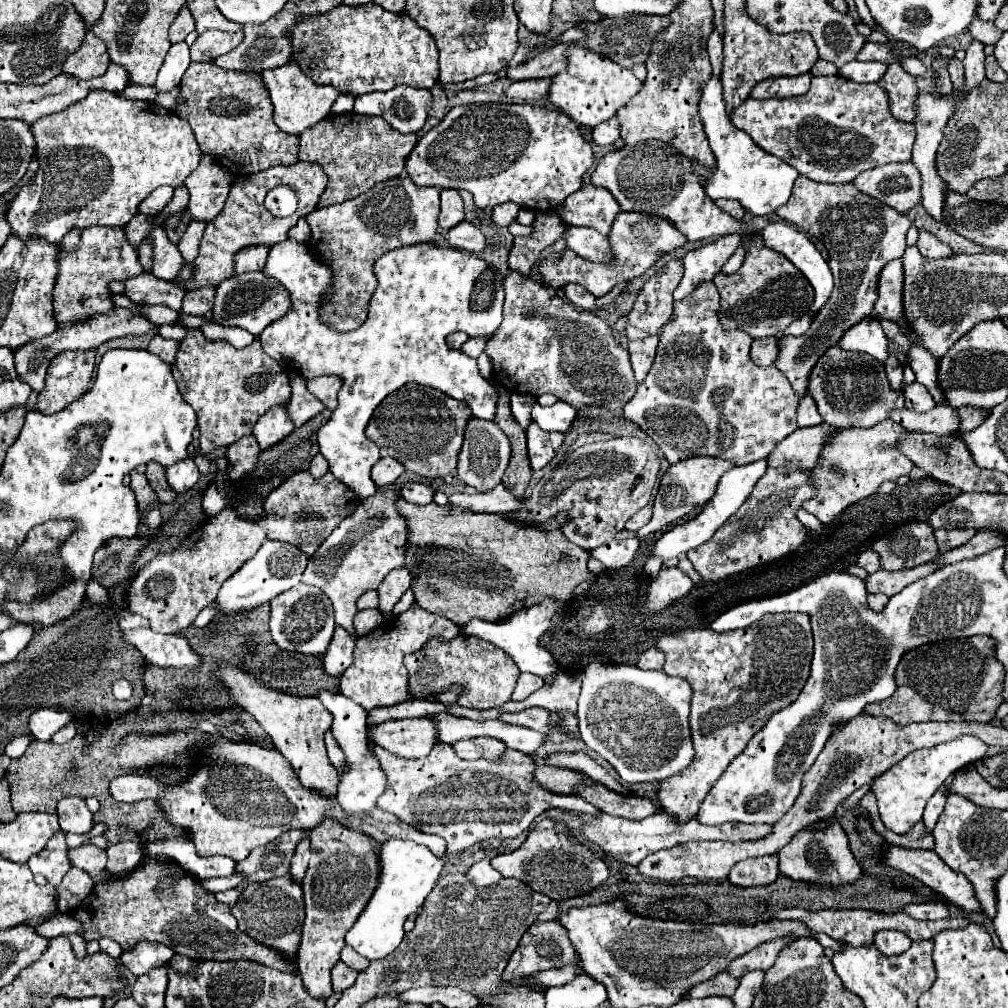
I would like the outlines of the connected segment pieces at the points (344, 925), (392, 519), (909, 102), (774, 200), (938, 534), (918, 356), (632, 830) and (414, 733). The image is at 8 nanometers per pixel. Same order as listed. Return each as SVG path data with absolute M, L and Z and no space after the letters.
M331 819L315 827L309 837L311 861L303 877L305 923L301 947L297 953L297 971L303 979L305 991L313 999L329 999L333 995L331 969L339 961L339 953L345 947L345 933L359 919L363 907L377 889L381 845L371 837L365 839L363 833L347 831L345 827L331 823Z
M385 489L375 495L363 499L359 507L347 515L337 529L321 543L321 547L311 555L309 565L303 573L303 583L319 587L333 603L335 623L341 625L353 639L359 639L353 617L355 617L355 601L371 589L377 589L387 573L393 569L405 567L407 553L407 523L401 511L397 509L399 491Z
M893 63L879 81L879 85L889 93L891 113L901 121L911 121L911 115L915 115L915 77Z
M713 77L709 83L705 83L699 103L699 115L703 119L709 145L717 159L717 171L711 175L711 179L707 179L705 191L711 199L735 199L753 215L775 213L777 207L787 203L799 173L779 157L765 153L747 133L729 123L729 119L725 117L725 103L721 93L721 81Z
M939 529L939 531L935 531L935 539L939 543L939 551L945 553L945 551L965 545L975 533L977 531L973 531L973 529Z
M915 343L915 347L911 347L909 367L917 375L917 381L923 383L931 391L935 403L943 403L943 393L939 393L937 383L935 383L935 367L937 367L937 361L939 359L927 355L927 351L923 351L923 347L919 347L917 343Z
M601 813L599 817L595 817L593 823L583 825L583 835L587 841L599 845L605 853L615 855L623 863L639 865L647 855L659 849L675 847L677 843L703 841L703 839L707 841L755 841L755 839L763 839L765 835L769 835L771 829L773 829L771 825L745 825L745 823L725 823L719 827L703 827L699 825L697 819L691 819L687 827L679 827L679 831L675 831L675 827L671 827L667 819L659 819L659 815L651 815L645 821L629 821L623 817L611 817L607 813Z
M421 717L371 725L367 727L367 737L369 743L405 759L423 757L435 745L435 731L431 731L431 723Z

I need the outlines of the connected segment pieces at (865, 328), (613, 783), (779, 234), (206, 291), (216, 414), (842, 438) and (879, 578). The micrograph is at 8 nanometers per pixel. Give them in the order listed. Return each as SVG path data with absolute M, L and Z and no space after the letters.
M865 317L853 327L849 327L843 337L837 343L845 351L857 351L857 353L867 353L875 361L883 363L889 357L889 345L887 337L883 335L883 329L875 317Z
M575 751L575 753L553 753L545 759L541 757L533 757L535 765L537 767L543 767L543 765L551 765L551 767L563 767L563 769L571 769L571 771L577 771L601 785L605 785L607 789L615 791L615 793L621 793L621 795L633 795L635 791L631 791L629 787L621 785L605 767L601 767L595 759L591 759L587 753L583 751Z
M769 223L769 225L765 227L765 241L767 241L767 247L773 247L773 249L777 249L779 253L783 253L783 255L807 277L807 281L811 283L811 287L813 287L813 291L815 291L815 299L813 299L811 307L809 307L797 321L793 321L793 323L787 327L787 331L785 331L787 335L803 335L803 333L809 331L809 327L811 327L811 323L815 321L817 313L819 313L821 307L827 303L827 299L831 297L831 291L833 291L833 275L831 275L831 269L829 269L827 261L823 259L823 255L821 255L821 253L815 249L815 245L809 241L809 237L807 237L805 233L801 233L801 231L797 231L795 227L787 225L787 223Z
M205 285L205 287L199 287L199 289L187 291L185 297L183 297L181 313L189 313L189 315L205 315L207 311L211 311L213 295L215 295L215 287L213 287L213 285Z
M201 329L187 331L187 337L179 343L171 369L181 397L197 415L197 425L201 429L201 453L209 455L219 447L227 447L237 439L251 435L263 413L289 401L291 387L287 371L261 349L257 339L245 349L235 349L227 341L207 341Z
M883 421L871 429L837 431L835 439L827 445L827 451L823 451L819 467L811 471L817 495L803 503L805 511L813 513L823 525L829 525L849 505L873 495L881 483L897 481L901 475L909 475L915 463L897 449L901 435L903 427L891 421Z
M923 563L921 567L913 567L913 569L903 569L903 571L877 571L871 573L865 581L867 591L869 593L885 593L887 597L893 597L895 593L899 593L903 587L907 587L909 583L915 583L917 579L937 571L941 567L941 563Z

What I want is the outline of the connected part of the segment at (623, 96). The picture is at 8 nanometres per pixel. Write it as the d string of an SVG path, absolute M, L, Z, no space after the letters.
M571 43L571 47L567 47L567 69L551 77L549 101L559 111L569 115L577 125L595 127L615 117L619 107L623 107L627 99L639 93L641 85L643 83L629 69L621 67L609 57L587 47L579 47L577 43Z

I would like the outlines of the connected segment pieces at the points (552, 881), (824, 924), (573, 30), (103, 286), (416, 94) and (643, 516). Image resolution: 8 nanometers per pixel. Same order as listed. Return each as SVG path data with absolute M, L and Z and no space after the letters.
M557 819L539 821L531 829L529 837L525 839L525 843L519 849L515 849L513 853L493 857L491 865L503 877L519 879L525 885L529 885L531 889L535 889L555 901L591 893L609 877L609 867L607 867L605 859L599 853L595 853L591 847L575 841L567 823L557 821Z
M789 909L789 913L779 911L777 915L787 915L787 919L803 919L803 923L807 923L807 927L811 927L811 931L825 933L839 941L843 939L853 947L859 947L861 943L871 945L875 933L881 929L897 929L901 933L905 933L907 937L911 937L913 941L919 941L919 939L933 939L939 933L939 929L957 929L957 927L969 925L969 919L965 919L965 917L947 917L943 921L915 921L903 913L873 913L873 911L863 911L863 909L853 909L853 911L825 909L825 911L817 911L817 913L811 913L805 909Z
M577 25L575 27L569 27L565 33L561 33L561 37L553 43L553 45L557 45L557 43L569 43L569 41L575 41L575 39L583 39L585 37L585 31L581 31L581 29L577 29Z
M87 227L81 231L81 241L73 251L63 251L59 247L59 275L55 279L53 289L53 311L57 323L77 323L87 319L89 315L111 313L113 291L109 285L113 281L125 283L129 277L137 277L143 271L137 251L127 247L127 239L123 239L123 231L111 231L111 227Z
M399 85L391 91L375 91L355 97L353 111L359 115L383 117L399 133L417 133L429 115L431 93Z
M647 505L647 507L643 507L641 511L637 511L637 513L635 513L627 523L625 523L625 529L627 529L627 531L633 531L633 533L635 533L635 531L639 531L643 525L647 525L647 523L649 523L651 513L653 513L653 511L651 511L651 507L649 507L649 505Z

